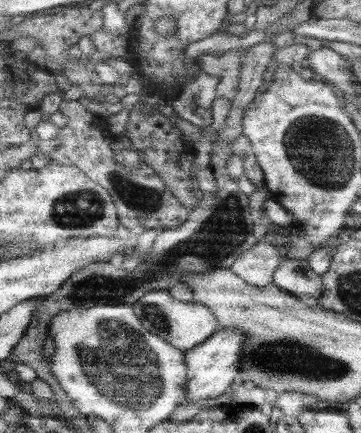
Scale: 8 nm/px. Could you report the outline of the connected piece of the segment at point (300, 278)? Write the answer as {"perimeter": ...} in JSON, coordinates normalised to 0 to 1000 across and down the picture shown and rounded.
{"perimeter":[[[784,594],[753,647],[762,661],[848,695],[881,693],[898,672],[889,635],[856,619],[850,600]]]}

